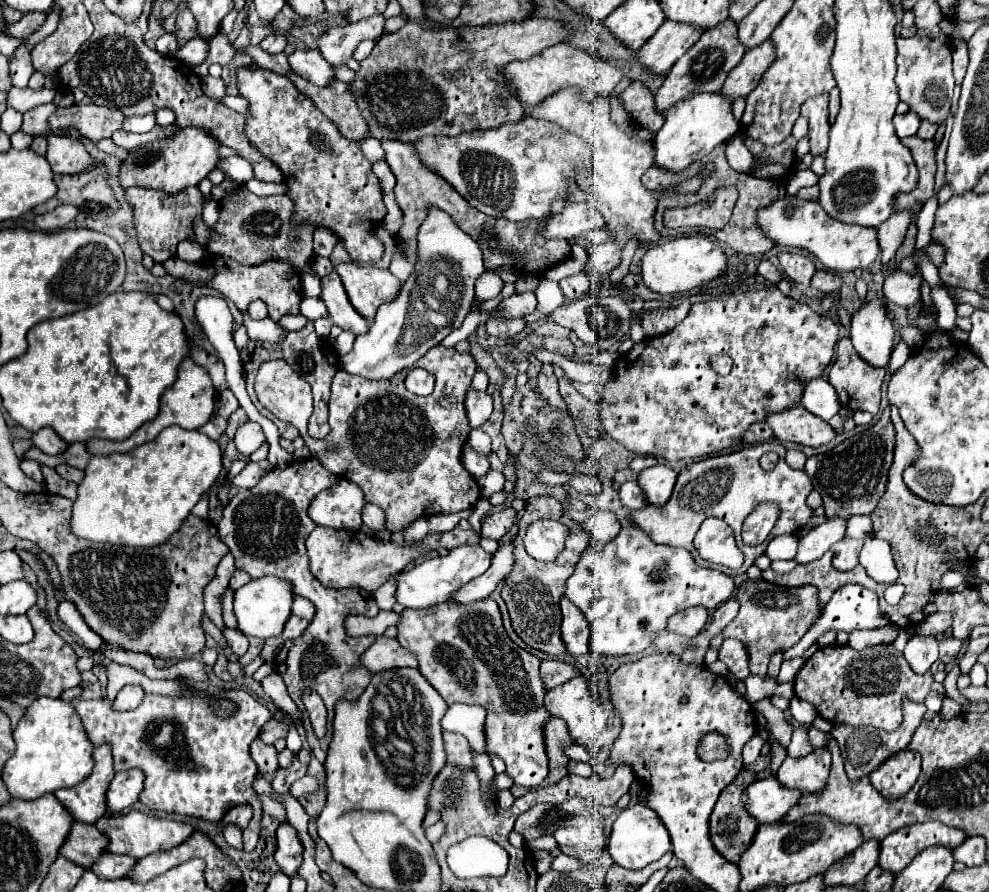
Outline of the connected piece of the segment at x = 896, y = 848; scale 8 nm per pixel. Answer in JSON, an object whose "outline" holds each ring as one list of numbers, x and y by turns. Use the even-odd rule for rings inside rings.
{"outline":[[926,821,916,823,912,827,902,827,888,835,880,843,880,867,890,869,892,873,898,873,904,869,920,851,932,845,946,845,946,847,958,847,966,841,968,835,956,827,948,827,940,821]]}

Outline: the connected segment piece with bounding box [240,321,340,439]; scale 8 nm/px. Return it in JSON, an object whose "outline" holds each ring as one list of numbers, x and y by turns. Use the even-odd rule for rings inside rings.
{"outline":[[308,321,304,325,304,329,296,331,296,333,286,333,284,341,280,343,266,343,266,341,248,341,248,345,244,349,240,349,240,359,242,359,242,367,244,367,244,375,246,375,246,389,248,389,248,395,252,399,252,403,256,405,258,399,254,395,254,377,256,377,256,371,258,367,264,363,264,361,270,361,270,359,284,359,298,375,302,375,310,387,314,389,314,413,310,417,310,423,308,423,308,433,314,437,314,439,324,439,330,431,328,427,328,399,330,399,330,383,336,375,336,371,340,369,340,363,338,363,338,355,336,351,330,347,330,343,324,343,318,339,318,335,314,333,314,325,312,321]]}

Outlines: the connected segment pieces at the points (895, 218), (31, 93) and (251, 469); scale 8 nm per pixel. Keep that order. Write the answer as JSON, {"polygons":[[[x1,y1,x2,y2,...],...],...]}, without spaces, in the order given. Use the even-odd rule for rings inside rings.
{"polygons":[[[902,211,902,213,894,213,890,219,886,219,880,227,878,227,878,239,880,239,880,257,882,263,886,265,896,265,894,253,896,249,902,245,908,223,910,223,912,215,910,211]],[[12,87,8,91,8,107,20,111,20,113,26,113,30,111,32,107,38,107,38,105,44,105,44,103,50,103,54,99,54,91,50,89,18,89,18,87]],[[260,461,260,463,248,463,246,469,238,475,230,479,230,487,240,487,240,489,250,489,264,473,268,473,268,469,272,469,272,465,268,461]]]}

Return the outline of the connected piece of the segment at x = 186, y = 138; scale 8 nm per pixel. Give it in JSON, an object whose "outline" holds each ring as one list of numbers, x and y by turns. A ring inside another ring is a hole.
{"outline":[[184,127,168,143,154,141,138,149,132,149,120,167,120,183,124,189,140,185,162,189,166,193,176,193,184,187,198,185,202,179,206,179,206,175,216,167,220,147,222,145,216,143,216,139,208,135,208,131,200,127]]}

